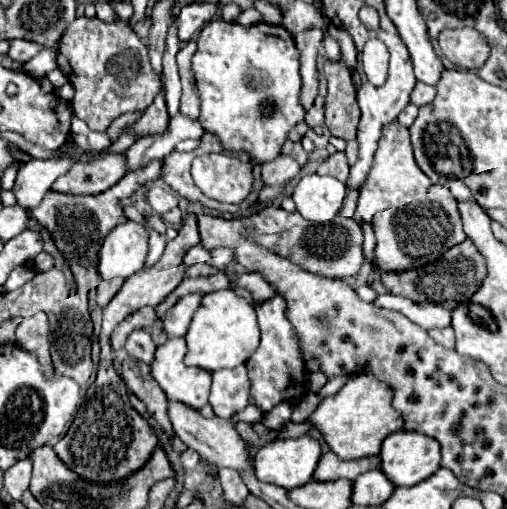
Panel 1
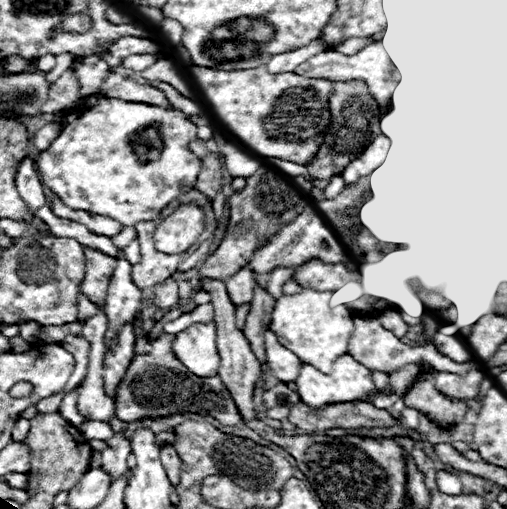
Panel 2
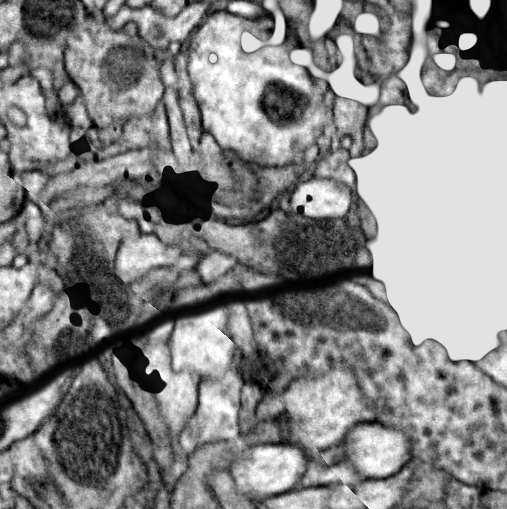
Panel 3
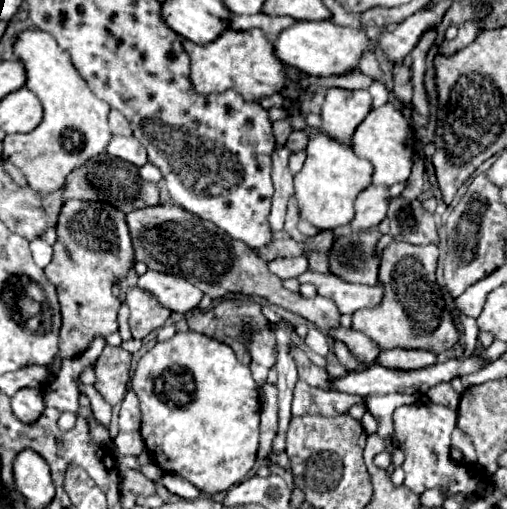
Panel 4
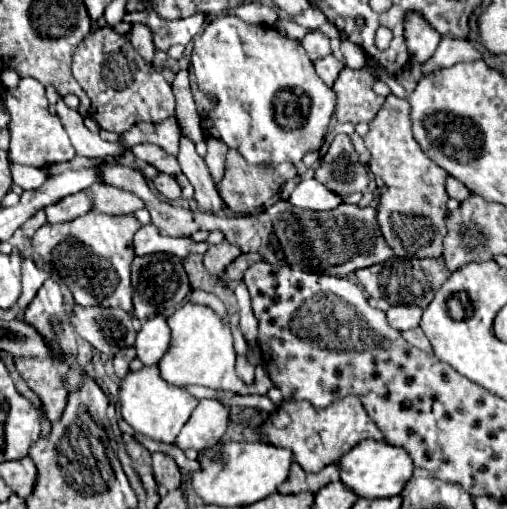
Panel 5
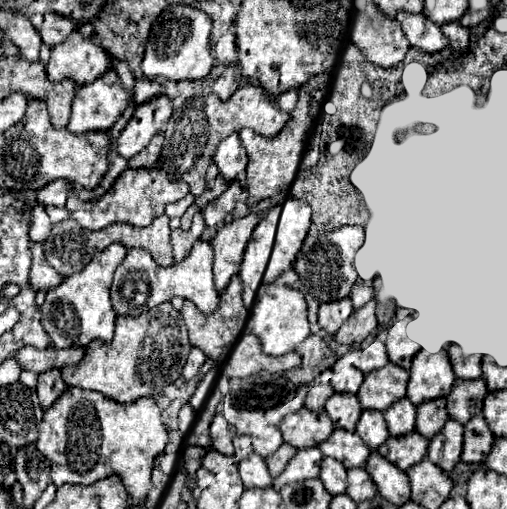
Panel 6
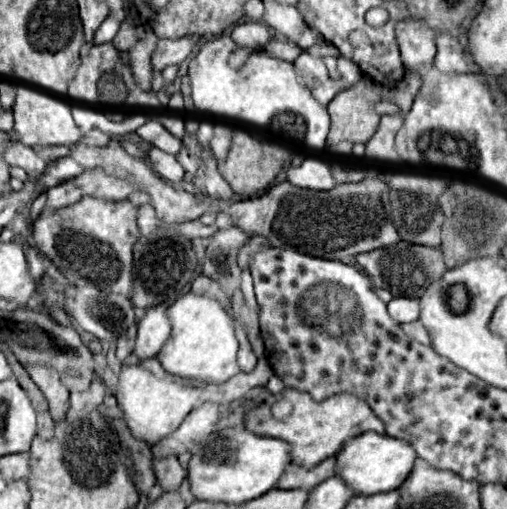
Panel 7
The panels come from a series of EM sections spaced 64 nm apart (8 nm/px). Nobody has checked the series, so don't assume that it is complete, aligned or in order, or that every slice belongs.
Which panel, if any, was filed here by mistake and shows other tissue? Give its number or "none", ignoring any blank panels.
6

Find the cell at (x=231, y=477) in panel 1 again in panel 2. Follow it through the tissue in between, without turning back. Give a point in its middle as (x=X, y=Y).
(x=459, y=387)

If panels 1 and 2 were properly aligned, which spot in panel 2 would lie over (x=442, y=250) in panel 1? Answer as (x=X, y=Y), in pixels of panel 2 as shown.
(x=327, y=107)

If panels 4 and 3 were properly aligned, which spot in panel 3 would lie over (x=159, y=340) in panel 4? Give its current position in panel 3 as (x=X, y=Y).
(x=315, y=146)

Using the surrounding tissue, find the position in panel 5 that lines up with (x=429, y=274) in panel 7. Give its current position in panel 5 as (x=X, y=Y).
(x=427, y=284)

